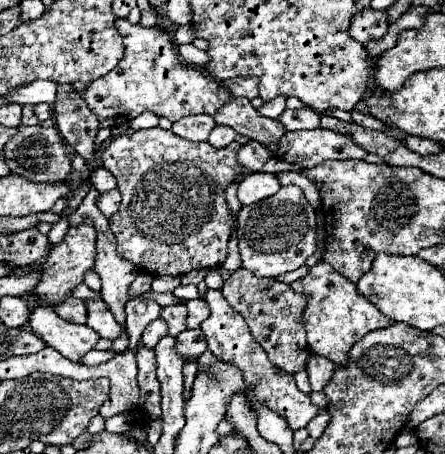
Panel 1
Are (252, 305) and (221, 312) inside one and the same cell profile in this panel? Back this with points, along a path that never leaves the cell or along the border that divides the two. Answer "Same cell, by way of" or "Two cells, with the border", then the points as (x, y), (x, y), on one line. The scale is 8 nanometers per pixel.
Two cells, with the border (222, 291), (225, 300), (243, 316), (245, 322), (249, 325), (251, 334), (261, 345), (261, 348), (265, 350), (269, 360), (278, 369), (292, 375)

